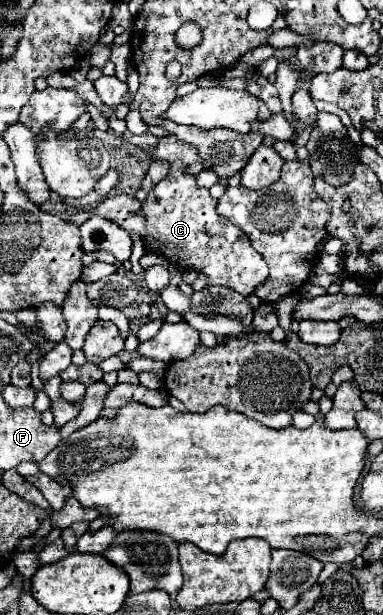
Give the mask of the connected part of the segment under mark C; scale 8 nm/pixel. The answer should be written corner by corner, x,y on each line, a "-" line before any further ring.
171,163
167,177
147,193
141,211
147,219
143,233
147,253
163,253
175,269
203,273
207,287
223,285
249,297
269,277
269,267
251,247
249,237
217,213
217,201
209,195
209,189
197,185
197,175
187,173
185,163

